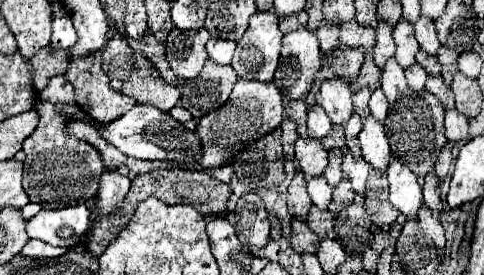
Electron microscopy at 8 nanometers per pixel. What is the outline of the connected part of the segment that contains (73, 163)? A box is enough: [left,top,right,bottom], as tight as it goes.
[22,75,102,209]

